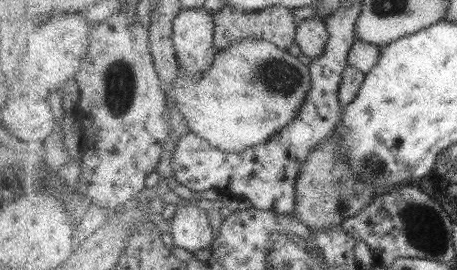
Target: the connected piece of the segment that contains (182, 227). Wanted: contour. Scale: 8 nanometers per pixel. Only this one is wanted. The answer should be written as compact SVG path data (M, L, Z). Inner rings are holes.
M193 203L179 206L171 222L169 232L174 237L177 247L183 247L195 253L215 243L214 231L207 217L207 210Z

